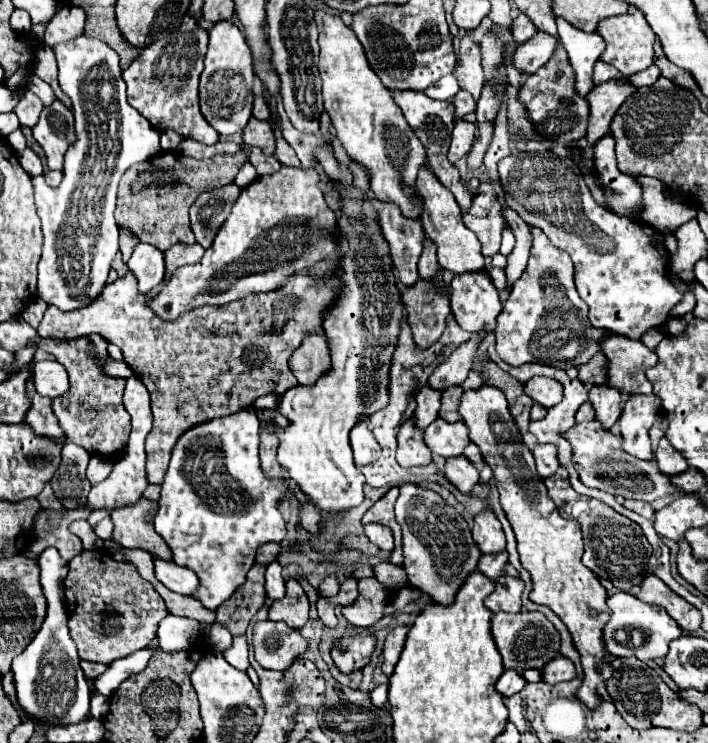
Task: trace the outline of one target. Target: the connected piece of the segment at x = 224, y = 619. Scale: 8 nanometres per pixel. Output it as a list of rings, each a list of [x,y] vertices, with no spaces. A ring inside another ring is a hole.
[[[255,563],[249,573],[247,581],[227,599],[215,613],[217,623],[225,625],[233,635],[245,633],[251,617],[263,607],[265,603],[265,565]]]

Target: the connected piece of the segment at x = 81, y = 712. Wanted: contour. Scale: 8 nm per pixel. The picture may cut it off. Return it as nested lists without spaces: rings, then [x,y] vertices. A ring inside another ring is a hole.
[[[47,547],[37,559],[37,565],[41,569],[41,587],[47,599],[47,615],[39,633],[33,637],[31,645],[27,645],[27,649],[13,661],[17,699],[19,705],[27,713],[37,717],[39,723],[65,727],[71,723],[85,721],[89,717],[91,689],[83,675],[83,669],[79,667],[77,647],[67,627],[69,619],[67,599],[63,593],[63,579],[67,577],[67,561],[59,555],[55,547]]]

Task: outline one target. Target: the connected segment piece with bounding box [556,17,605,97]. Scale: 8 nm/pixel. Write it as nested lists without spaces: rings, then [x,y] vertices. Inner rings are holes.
[[[557,18],[556,24],[559,27],[559,37],[563,41],[563,47],[567,51],[569,65],[573,67],[573,73],[575,73],[575,91],[581,97],[587,97],[587,93],[595,87],[593,65],[603,53],[605,43],[597,33],[579,31],[567,21],[563,21],[563,18]]]

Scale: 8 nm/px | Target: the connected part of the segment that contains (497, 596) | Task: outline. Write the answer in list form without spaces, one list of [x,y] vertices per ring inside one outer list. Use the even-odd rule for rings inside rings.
[[[497,577],[495,579],[495,591],[485,599],[485,607],[491,613],[507,611],[507,613],[519,613],[521,611],[521,593],[523,593],[523,581],[519,577]]]

